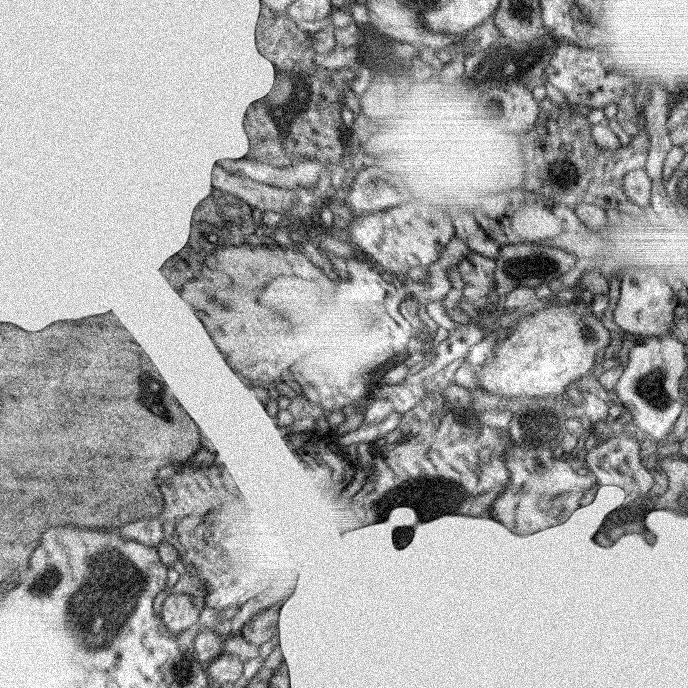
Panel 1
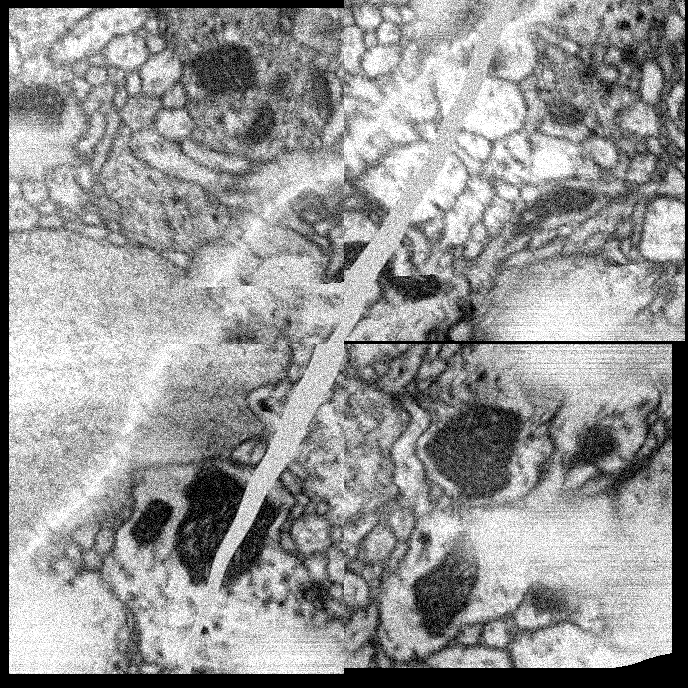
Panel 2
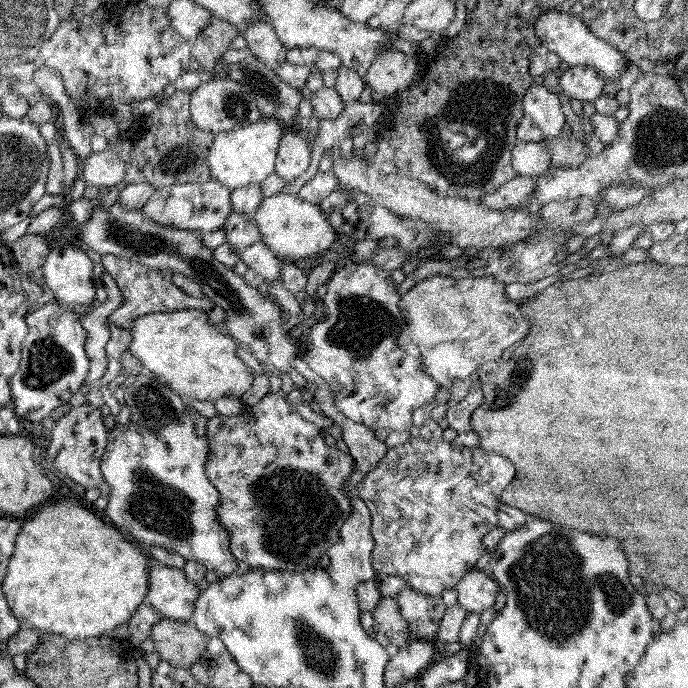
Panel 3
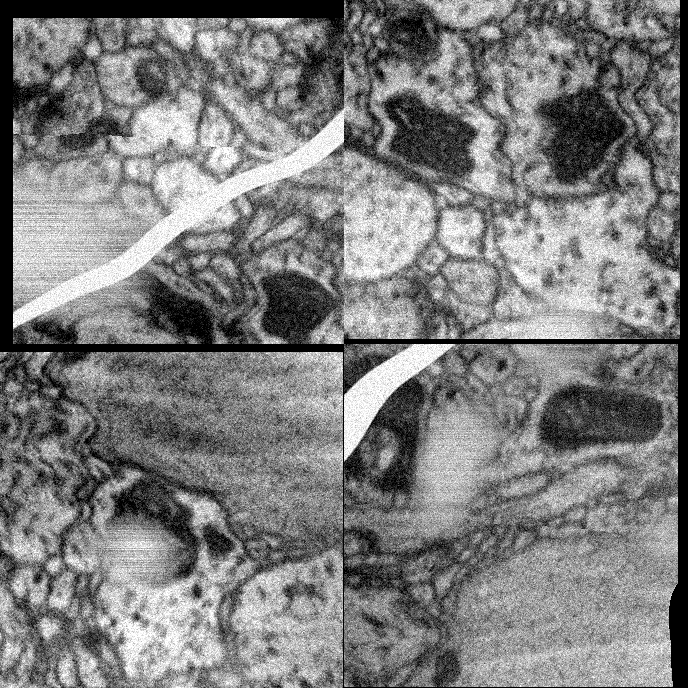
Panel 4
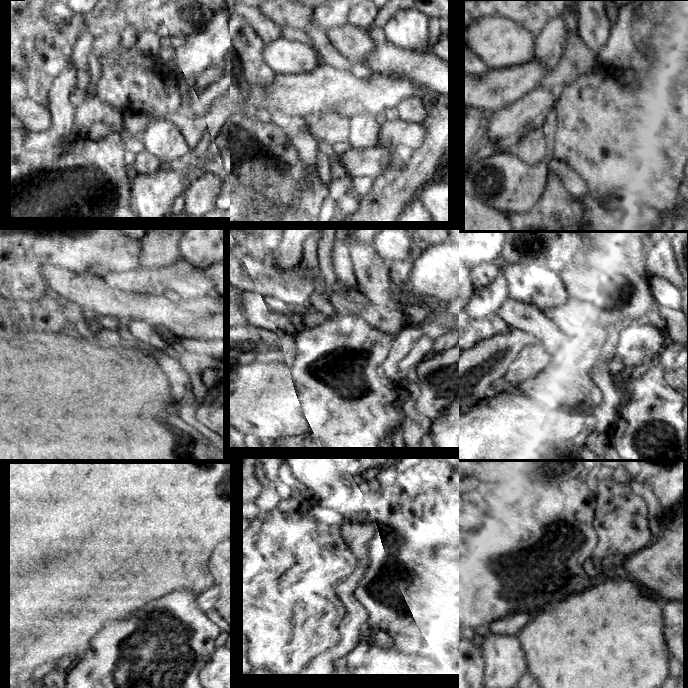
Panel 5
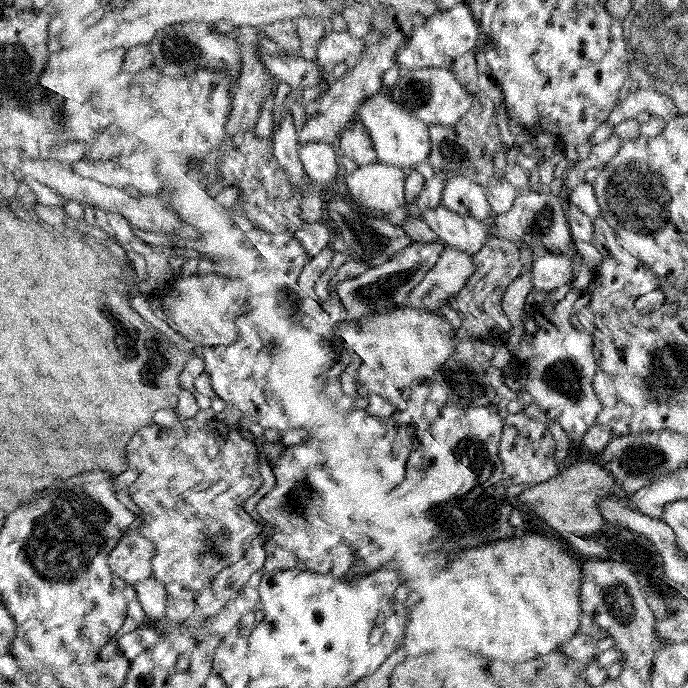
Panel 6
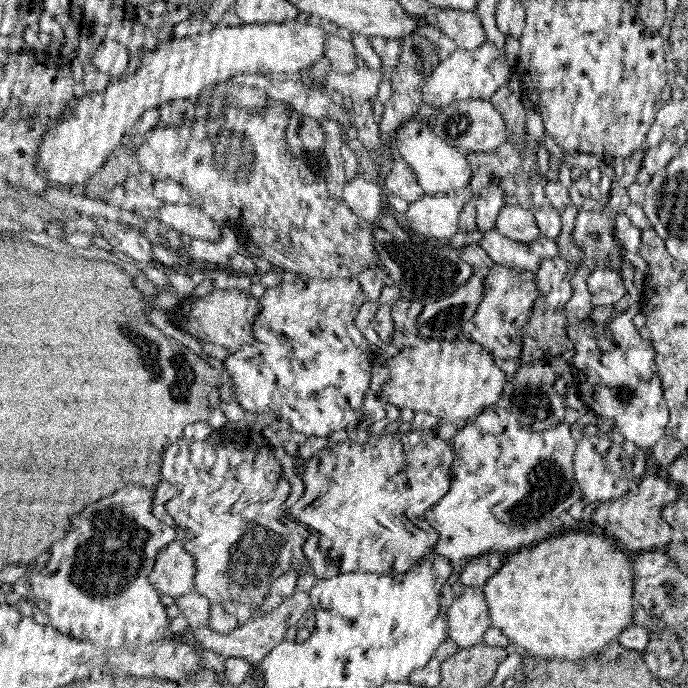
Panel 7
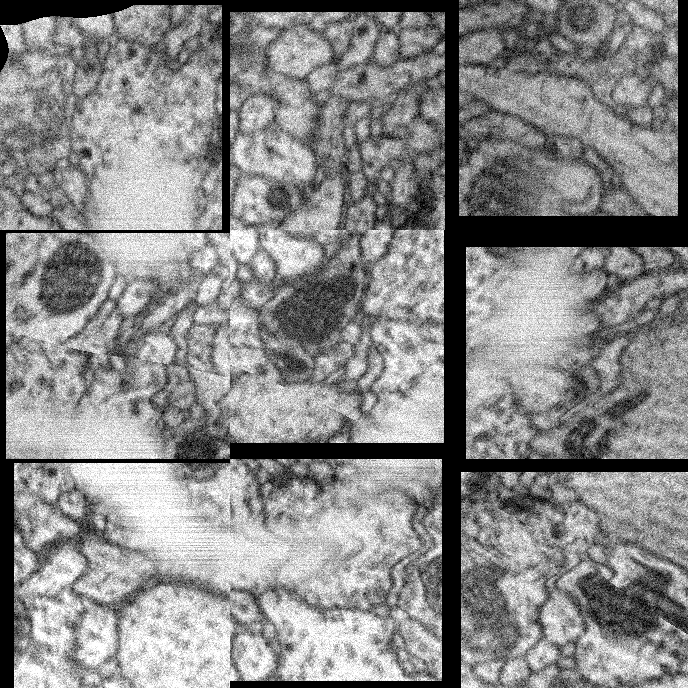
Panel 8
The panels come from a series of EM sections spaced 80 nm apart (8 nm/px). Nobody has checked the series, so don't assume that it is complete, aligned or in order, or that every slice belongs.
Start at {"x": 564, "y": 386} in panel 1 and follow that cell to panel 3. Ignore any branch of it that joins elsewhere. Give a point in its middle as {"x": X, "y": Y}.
{"x": 182, "y": 348}

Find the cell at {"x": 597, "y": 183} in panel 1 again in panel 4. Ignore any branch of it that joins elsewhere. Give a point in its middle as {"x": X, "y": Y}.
{"x": 81, "y": 125}

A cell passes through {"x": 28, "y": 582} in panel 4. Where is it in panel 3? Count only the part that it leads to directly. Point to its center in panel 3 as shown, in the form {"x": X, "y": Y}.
{"x": 421, "y": 613}

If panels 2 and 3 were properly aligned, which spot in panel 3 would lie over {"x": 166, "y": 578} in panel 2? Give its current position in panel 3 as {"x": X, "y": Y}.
{"x": 601, "y": 644}

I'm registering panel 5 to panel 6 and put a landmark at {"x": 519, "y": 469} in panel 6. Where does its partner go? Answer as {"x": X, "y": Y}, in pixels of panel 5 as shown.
{"x": 614, "y": 537}

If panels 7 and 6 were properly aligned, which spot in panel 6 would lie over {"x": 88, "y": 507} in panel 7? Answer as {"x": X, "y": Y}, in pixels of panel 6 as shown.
{"x": 48, "y": 482}

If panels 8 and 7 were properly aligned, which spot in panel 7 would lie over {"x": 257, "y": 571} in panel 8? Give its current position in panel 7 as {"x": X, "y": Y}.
{"x": 453, "y": 533}

